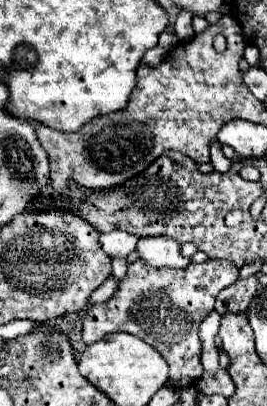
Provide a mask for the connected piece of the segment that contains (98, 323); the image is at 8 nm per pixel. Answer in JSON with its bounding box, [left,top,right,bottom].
[82,259,238,387]

